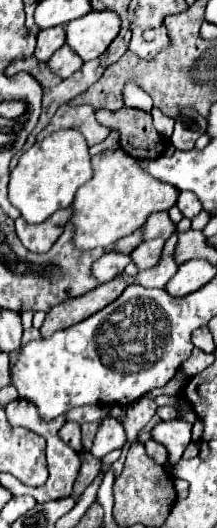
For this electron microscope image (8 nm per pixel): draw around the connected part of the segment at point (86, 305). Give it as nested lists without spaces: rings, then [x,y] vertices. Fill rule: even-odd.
[[[116,277],[108,283],[102,283],[98,285],[96,289],[92,289],[90,293],[86,295],[80,295],[80,297],[74,297],[70,301],[64,301],[60,303],[58,307],[54,307],[42,327],[40,327],[40,333],[42,337],[50,337],[52,333],[56,333],[58,329],[66,329],[66,327],[72,327],[84,319],[88,319],[90,315],[94,315],[96,311],[104,309],[106,305],[110,305],[114,299],[120,297],[120,293],[126,289],[126,281],[122,281],[122,277]]]

